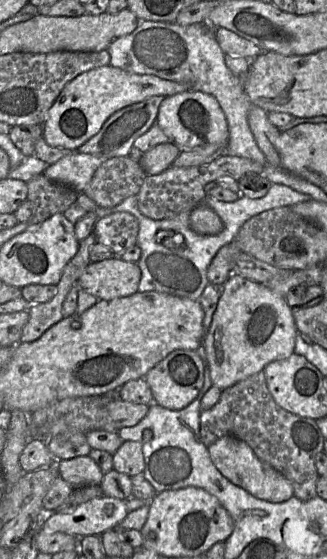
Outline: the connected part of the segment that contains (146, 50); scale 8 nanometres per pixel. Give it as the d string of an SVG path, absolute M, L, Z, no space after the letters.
M138 19L137 28L130 34L114 40L106 49L110 54L110 65L140 75L154 75L159 78L186 84L192 90L212 95L219 102L228 124L229 139L227 155L250 159L260 165L266 165L266 159L259 149L248 124L248 112L252 106L246 95L242 79L236 77L225 63L225 54L221 50L213 27L208 22L181 26L175 22L146 21Z

